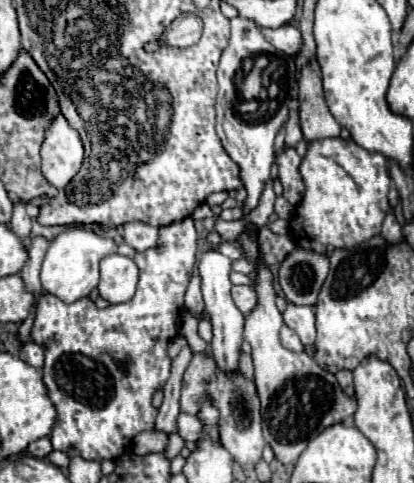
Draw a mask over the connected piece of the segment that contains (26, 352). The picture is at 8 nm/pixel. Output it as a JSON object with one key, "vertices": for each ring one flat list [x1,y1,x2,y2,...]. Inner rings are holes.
{"vertices":[[28,342,20,350,20,358,24,362,28,362,30,366,34,366,34,368,42,368,42,364,44,364,44,348,34,344,34,342]]}

